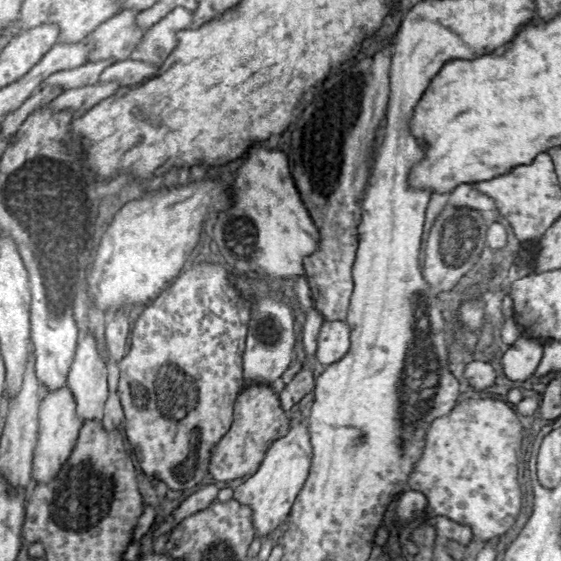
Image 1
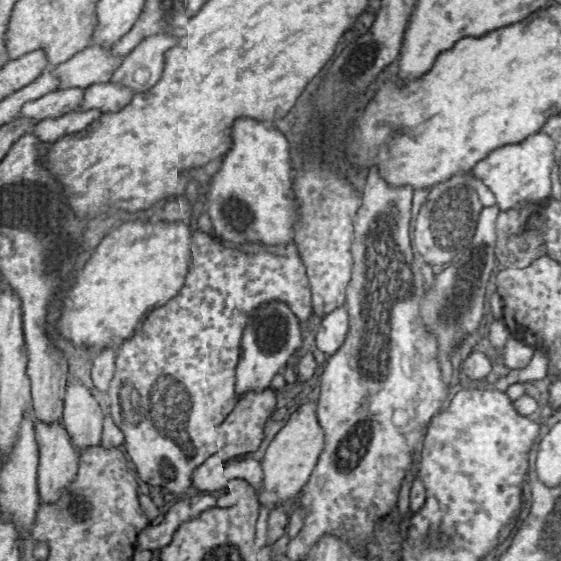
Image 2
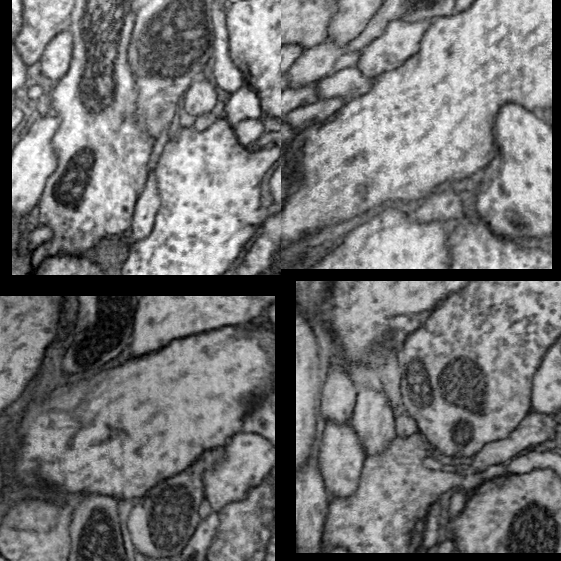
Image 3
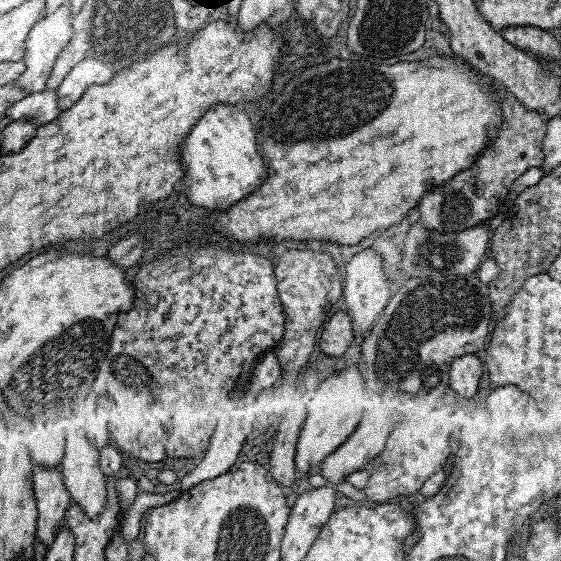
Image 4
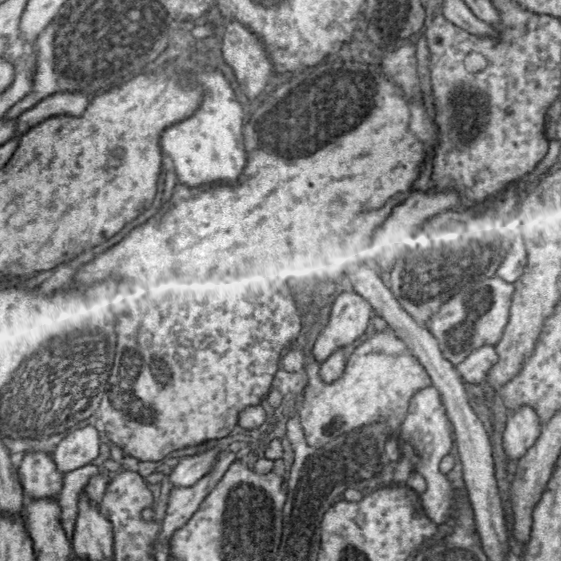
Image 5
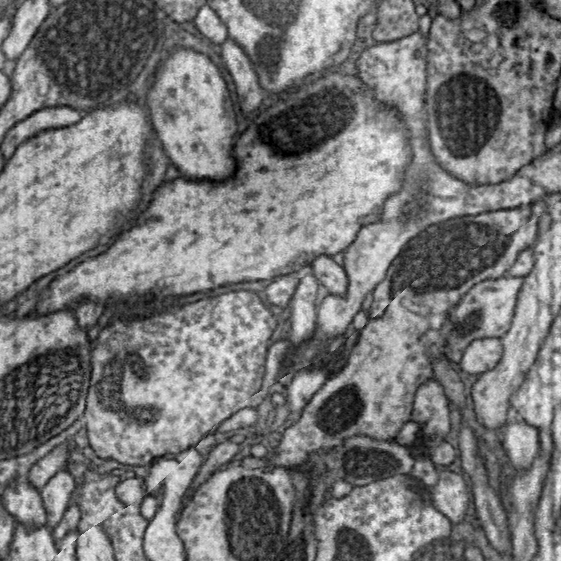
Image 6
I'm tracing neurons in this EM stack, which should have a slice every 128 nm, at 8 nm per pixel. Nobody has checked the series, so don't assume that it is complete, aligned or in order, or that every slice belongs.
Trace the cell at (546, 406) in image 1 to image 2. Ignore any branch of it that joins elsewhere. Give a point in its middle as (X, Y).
(560, 394)

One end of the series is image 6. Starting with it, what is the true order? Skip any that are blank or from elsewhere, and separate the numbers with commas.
6, 5, 4, 3, 2, 1

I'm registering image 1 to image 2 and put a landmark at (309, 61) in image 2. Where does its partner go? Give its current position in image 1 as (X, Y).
(313, 70)

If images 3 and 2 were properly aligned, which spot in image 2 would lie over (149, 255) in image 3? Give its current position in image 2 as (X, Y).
(424, 525)

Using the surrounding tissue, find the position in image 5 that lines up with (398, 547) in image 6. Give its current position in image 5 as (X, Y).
(396, 551)

